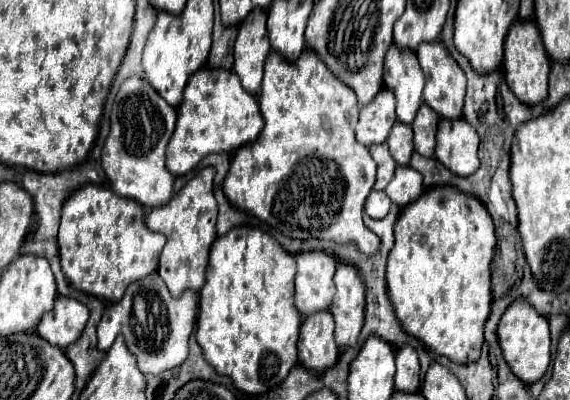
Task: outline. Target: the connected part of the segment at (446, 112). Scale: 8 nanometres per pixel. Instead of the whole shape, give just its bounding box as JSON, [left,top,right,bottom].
[416,40,466,118]

